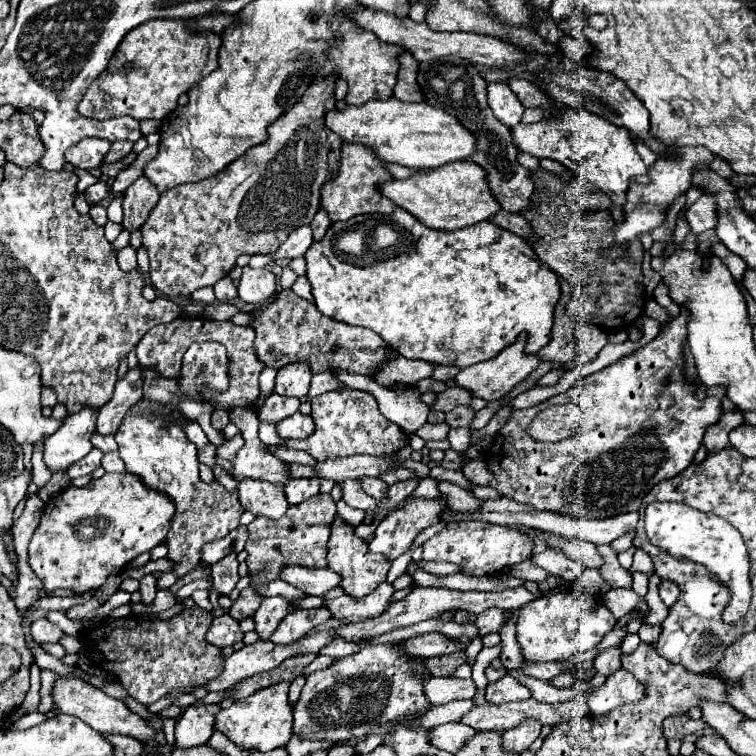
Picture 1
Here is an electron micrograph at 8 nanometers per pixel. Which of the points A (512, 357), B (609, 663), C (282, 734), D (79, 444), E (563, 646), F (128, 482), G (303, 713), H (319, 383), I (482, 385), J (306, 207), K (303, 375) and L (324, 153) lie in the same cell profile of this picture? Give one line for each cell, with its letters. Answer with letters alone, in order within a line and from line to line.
A I
B
C
D
E
F
G
H
J L
K

